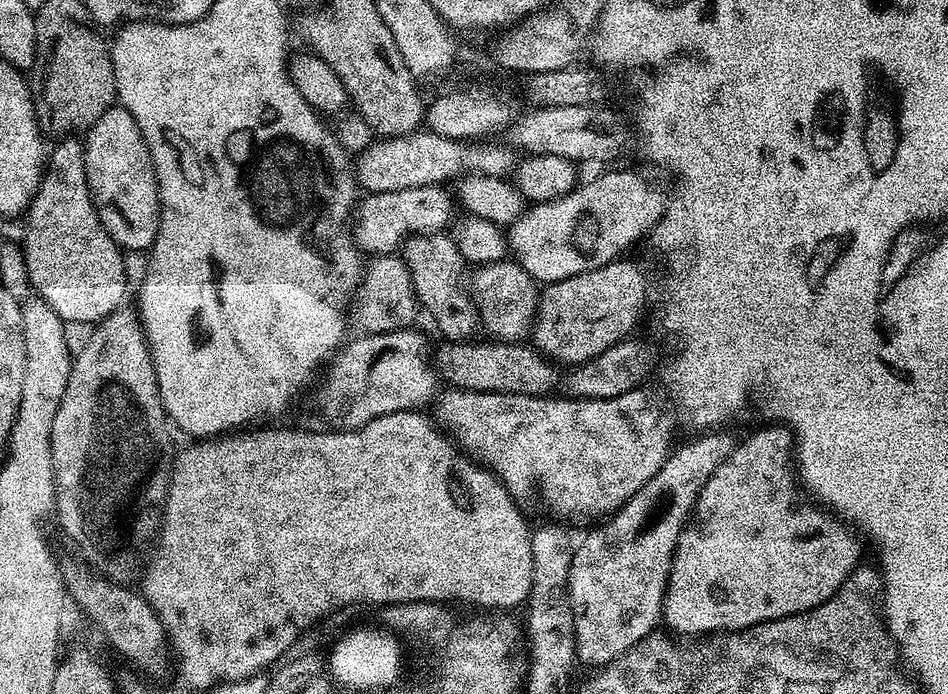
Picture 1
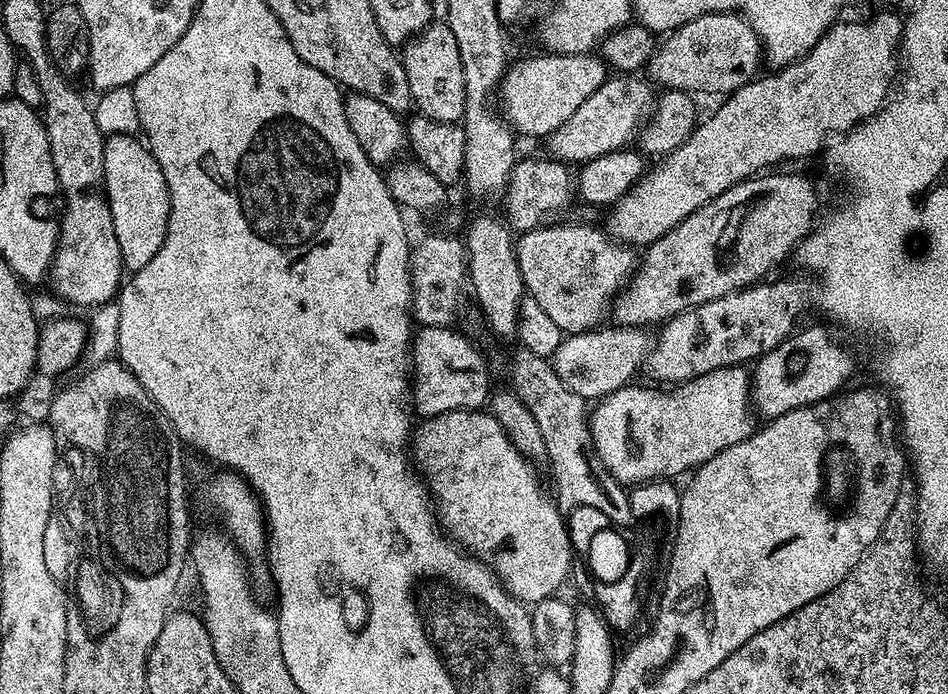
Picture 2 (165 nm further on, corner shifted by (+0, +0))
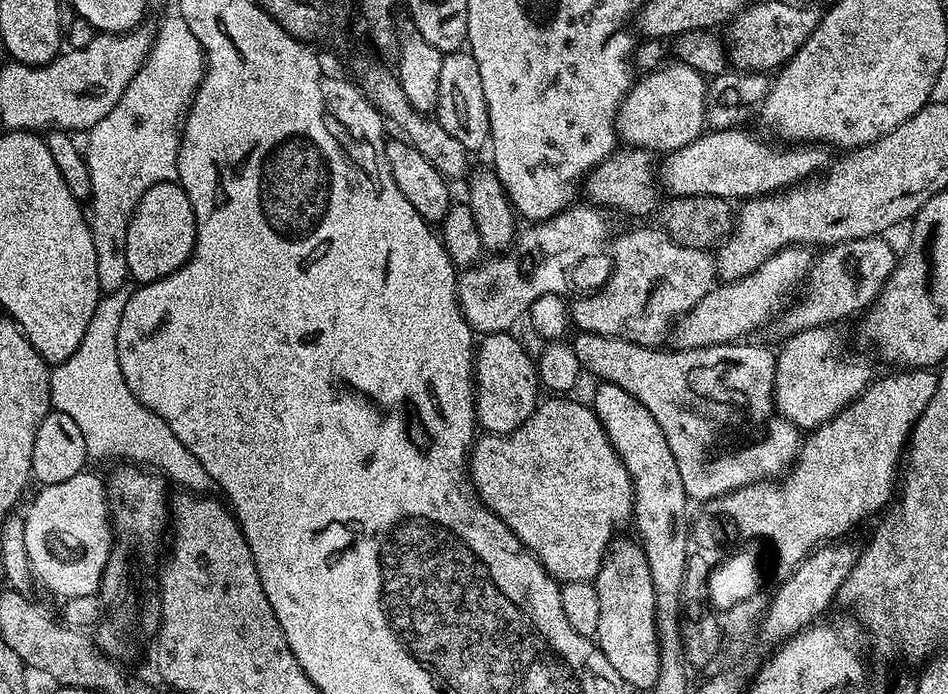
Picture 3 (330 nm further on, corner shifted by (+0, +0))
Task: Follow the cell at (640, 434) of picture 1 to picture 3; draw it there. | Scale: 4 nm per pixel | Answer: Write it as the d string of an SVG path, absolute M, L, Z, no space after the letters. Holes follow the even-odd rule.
M836 326L802 329L789 335L776 352L772 387L774 407L779 415L801 430L814 429L834 418L834 414L860 397L874 379L867 358L851 352L838 329Z

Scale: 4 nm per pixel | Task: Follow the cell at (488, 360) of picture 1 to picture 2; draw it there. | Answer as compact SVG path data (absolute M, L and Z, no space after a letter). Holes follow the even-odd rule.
M601 326L591 332L573 332L561 339L560 346L550 363L558 378L566 382L568 389L589 402L601 398L625 387L628 380L647 361L650 351L647 331L644 328L627 326Z

